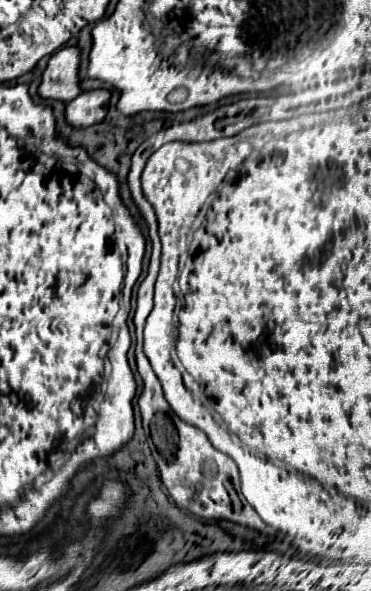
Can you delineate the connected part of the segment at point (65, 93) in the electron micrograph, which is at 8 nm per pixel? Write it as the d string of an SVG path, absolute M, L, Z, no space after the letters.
M61 47L59 51L55 51L41 77L41 85L37 89L39 97L51 101L63 101L63 103L75 99L81 93L77 69L79 69L77 47Z

